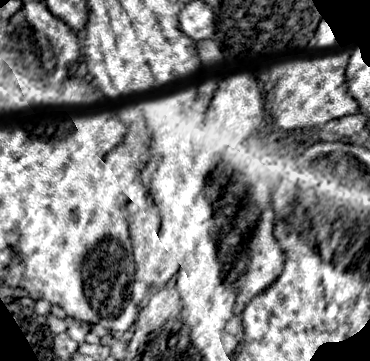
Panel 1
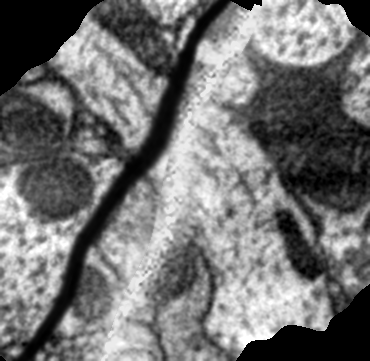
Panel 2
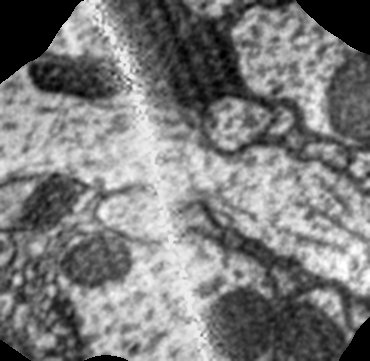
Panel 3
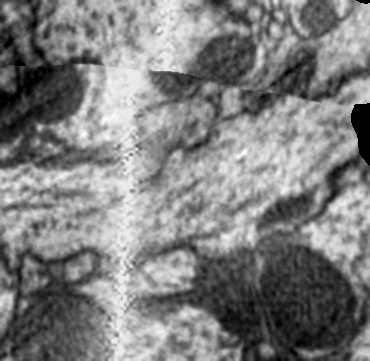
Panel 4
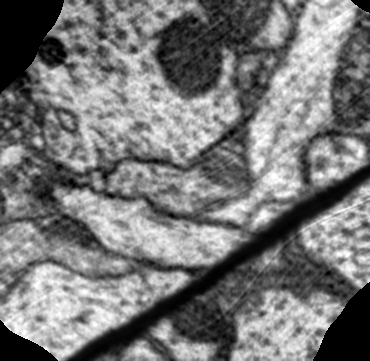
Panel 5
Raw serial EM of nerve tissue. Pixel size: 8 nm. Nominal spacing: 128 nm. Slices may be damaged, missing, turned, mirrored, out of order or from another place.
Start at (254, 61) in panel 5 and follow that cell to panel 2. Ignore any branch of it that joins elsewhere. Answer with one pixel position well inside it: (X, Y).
(86, 140)

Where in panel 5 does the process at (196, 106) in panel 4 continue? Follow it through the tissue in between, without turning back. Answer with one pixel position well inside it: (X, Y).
(177, 192)

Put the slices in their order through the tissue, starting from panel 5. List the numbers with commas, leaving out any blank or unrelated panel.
5, 2, 3, 4, 1

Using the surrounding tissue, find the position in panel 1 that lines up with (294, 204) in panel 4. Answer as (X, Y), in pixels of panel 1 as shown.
(263, 263)

